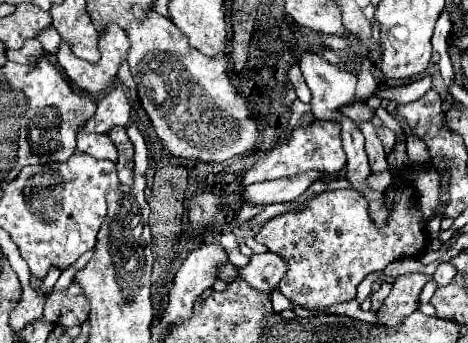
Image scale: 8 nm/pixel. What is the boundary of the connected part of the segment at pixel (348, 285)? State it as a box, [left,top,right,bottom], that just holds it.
[255,165,427,311]

